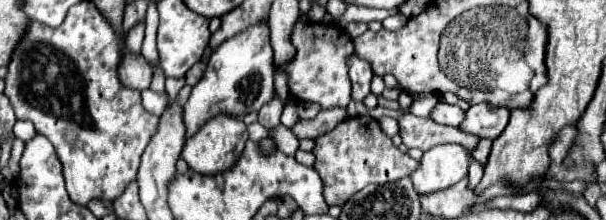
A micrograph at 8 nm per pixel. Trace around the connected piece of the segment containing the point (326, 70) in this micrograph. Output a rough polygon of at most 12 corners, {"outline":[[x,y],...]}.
{"outline":[[297,21],[297,53],[279,67],[289,93],[323,109],[347,107],[351,37]]}

